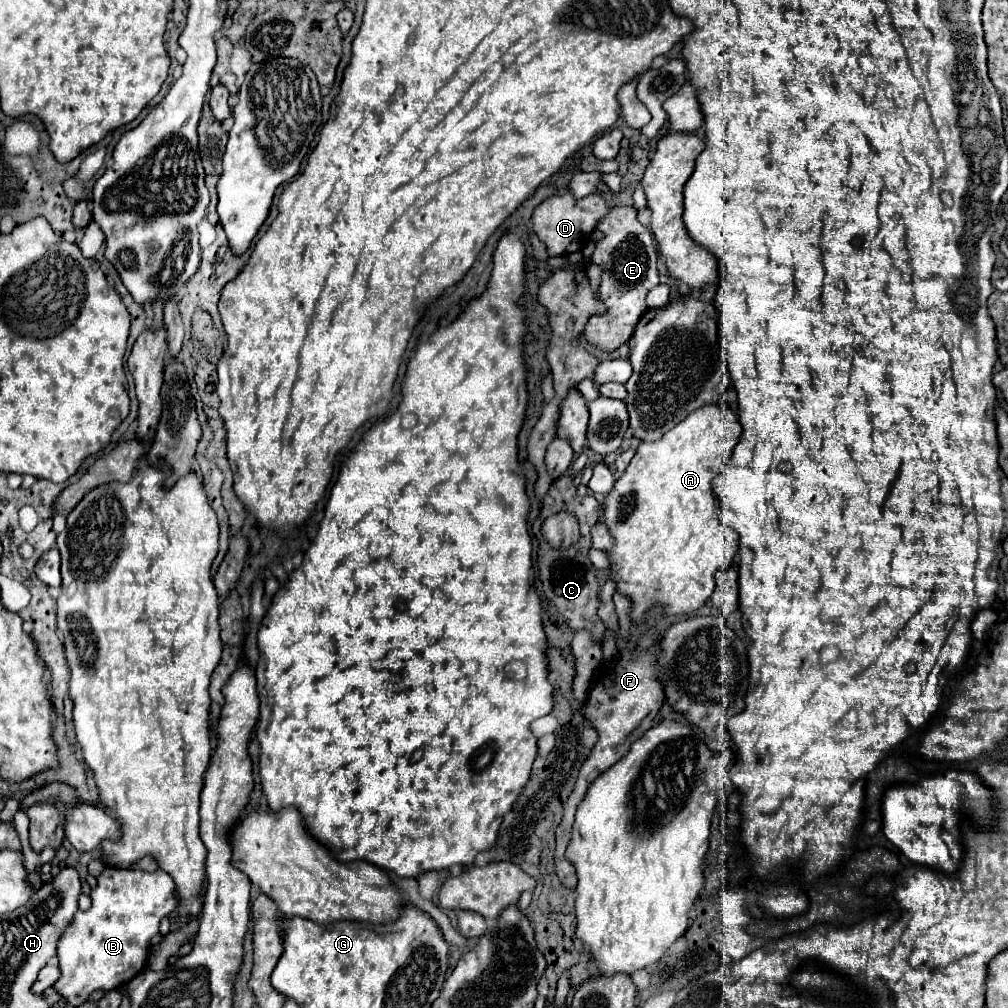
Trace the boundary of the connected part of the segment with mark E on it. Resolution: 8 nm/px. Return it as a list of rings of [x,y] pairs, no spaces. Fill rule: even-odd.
[[[626,205],[612,207],[610,213],[596,225],[596,229],[604,233],[604,239],[596,243],[596,251],[592,253],[590,261],[604,267],[598,293],[608,311],[606,315],[592,315],[584,327],[584,335],[590,343],[598,345],[602,351],[614,351],[624,341],[630,339],[634,327],[648,309],[646,305],[648,291],[660,283],[656,271],[656,249],[650,231],[642,227],[640,221],[636,219],[634,207]]]

